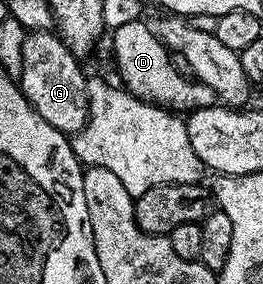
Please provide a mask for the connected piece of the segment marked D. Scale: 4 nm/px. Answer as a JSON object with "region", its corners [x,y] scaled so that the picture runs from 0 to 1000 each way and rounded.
{"region":[[[536,63],[430,99],[426,180],[456,264],[452,289],[521,349],[597,373],[643,377],[684,398],[726,398],[753,380],[833,366],[814,313],[741,275],[692,264],[662,243],[650,183],[597,130],[589,106]]]}

